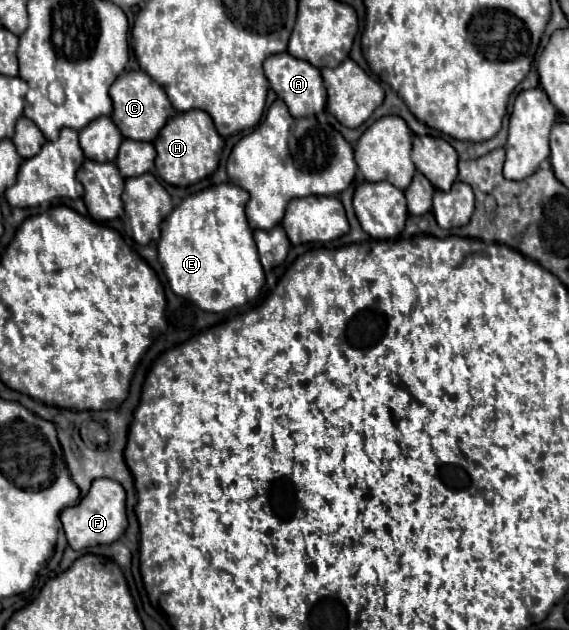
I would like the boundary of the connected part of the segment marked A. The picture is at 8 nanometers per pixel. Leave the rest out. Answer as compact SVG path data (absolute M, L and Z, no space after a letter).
M277 53L277 55L267 57L263 67L265 67L265 77L267 77L271 89L277 93L279 99L285 101L291 115L295 115L295 117L311 117L311 115L317 115L317 113L321 113L325 109L327 89L323 85L319 69L315 69L311 63L295 59L289 53Z

